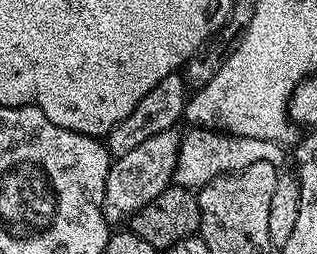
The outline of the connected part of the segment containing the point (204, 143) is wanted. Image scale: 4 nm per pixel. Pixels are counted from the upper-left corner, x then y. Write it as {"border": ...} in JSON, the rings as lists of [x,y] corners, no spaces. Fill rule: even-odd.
{"border":[[[189,128],[181,134],[181,154],[177,158],[176,185],[182,188],[200,188],[221,174],[234,174],[262,160],[276,165],[276,154],[284,154],[286,147],[279,142],[260,142],[247,136],[222,134],[220,130]]]}

